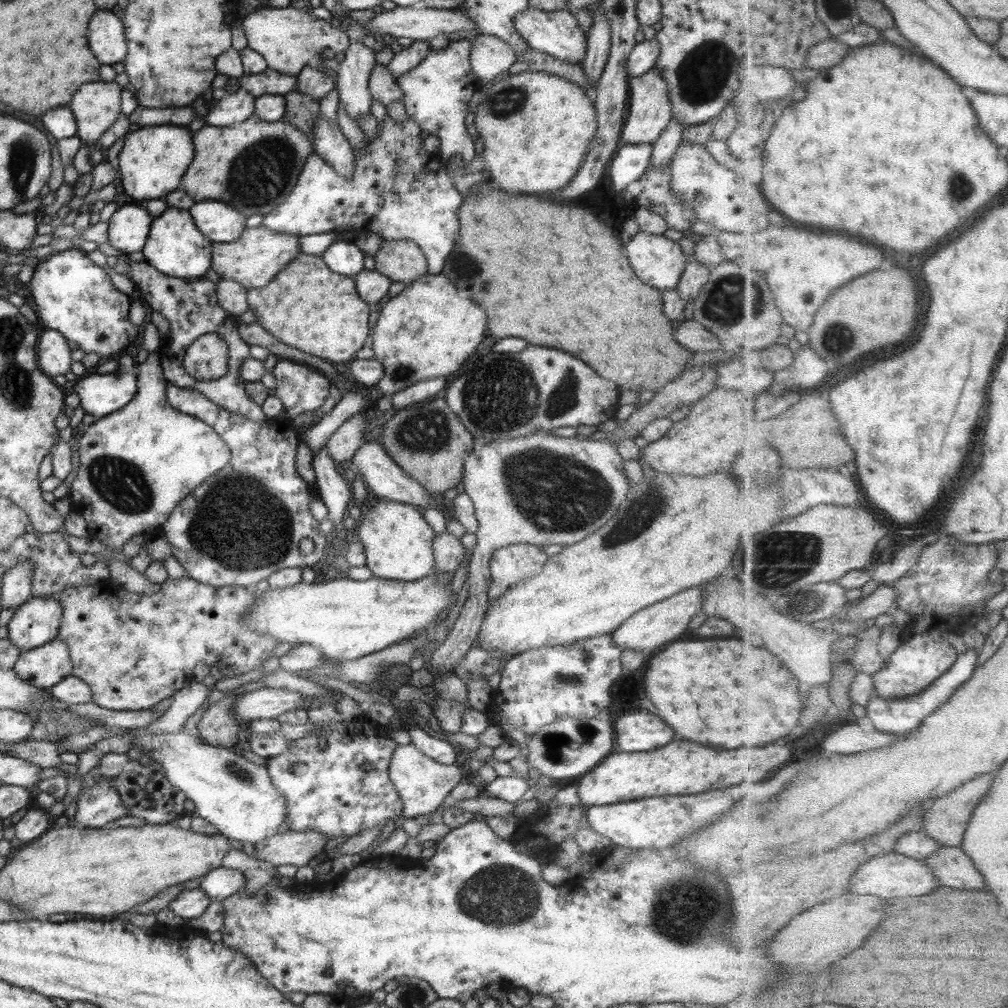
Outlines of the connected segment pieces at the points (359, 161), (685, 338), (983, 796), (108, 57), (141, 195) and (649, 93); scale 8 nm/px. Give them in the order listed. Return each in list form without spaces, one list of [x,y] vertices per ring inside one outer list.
[[[387,114],[387,118],[380,124],[381,132],[374,139],[367,138],[367,146],[364,149],[355,150],[356,169],[352,179],[340,177],[328,162],[314,153],[308,156],[297,184],[288,198],[273,211],[263,215],[261,224],[274,232],[294,234],[298,237],[354,229],[358,235],[378,232],[386,242],[410,240],[418,244],[430,272],[438,274],[444,268],[448,252],[452,252],[452,248],[456,246],[456,236],[460,234],[458,210],[462,204],[462,194],[455,188],[444,161],[432,160],[431,154],[423,148],[424,142],[420,138],[422,130],[414,120],[408,117],[408,120],[400,124]]]
[[[692,319],[684,322],[676,332],[674,338],[680,346],[692,350],[692,352],[712,352],[721,348],[720,339],[710,332],[705,326],[700,326],[699,322]]]
[[[997,771],[993,773],[983,774],[976,779],[964,783],[963,787],[952,791],[946,796],[940,796],[933,802],[931,806],[923,807],[924,809],[924,831],[930,833],[934,839],[939,840],[942,846],[946,847],[962,847],[967,835],[968,826],[970,826],[971,818],[974,818],[976,808],[987,799],[988,794],[994,786]]]
[[[98,9],[88,24],[88,46],[101,64],[122,62],[128,52],[122,19],[111,10]]]
[[[162,124],[140,127],[125,136],[124,146],[118,154],[120,184],[124,192],[136,200],[164,200],[169,192],[179,189],[180,178],[191,165],[194,155],[193,134],[187,126]]]
[[[654,68],[642,76],[628,78],[629,100],[627,115],[621,128],[620,145],[654,145],[672,119],[668,84],[664,76]]]

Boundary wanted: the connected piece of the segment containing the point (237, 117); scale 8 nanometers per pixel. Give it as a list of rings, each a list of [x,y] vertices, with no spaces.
[[[242,88],[228,91],[220,100],[210,102],[205,125],[226,128],[241,124],[254,115],[255,100],[255,96]]]

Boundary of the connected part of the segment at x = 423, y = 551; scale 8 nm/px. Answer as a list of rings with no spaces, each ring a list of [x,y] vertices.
[[[378,500],[378,504],[364,514],[356,534],[363,544],[366,567],[374,577],[414,582],[432,575],[435,570],[433,540],[437,532],[424,519],[423,510],[415,505]]]

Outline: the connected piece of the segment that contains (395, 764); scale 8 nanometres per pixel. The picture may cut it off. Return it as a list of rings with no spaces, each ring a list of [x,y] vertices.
[[[409,743],[398,745],[388,766],[390,780],[403,802],[403,816],[416,819],[416,816],[430,814],[448,799],[450,790],[464,777],[461,764],[440,764],[426,756],[417,746]]]

